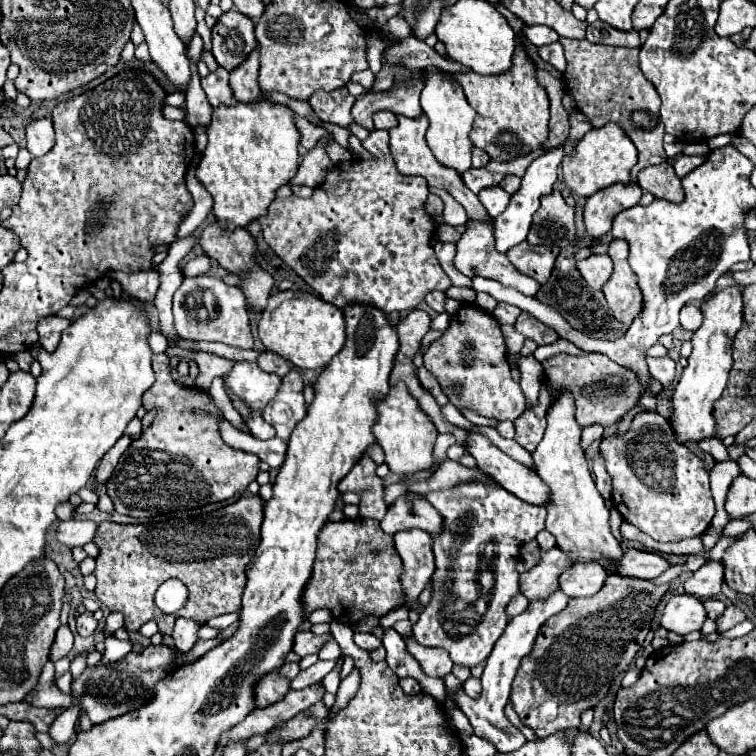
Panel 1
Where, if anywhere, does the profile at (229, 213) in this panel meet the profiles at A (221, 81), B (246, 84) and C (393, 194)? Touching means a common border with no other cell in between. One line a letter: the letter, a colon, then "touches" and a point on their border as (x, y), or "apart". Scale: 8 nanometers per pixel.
A: touches (225, 105)
B: touches (249, 102)
C: touches (267, 209)

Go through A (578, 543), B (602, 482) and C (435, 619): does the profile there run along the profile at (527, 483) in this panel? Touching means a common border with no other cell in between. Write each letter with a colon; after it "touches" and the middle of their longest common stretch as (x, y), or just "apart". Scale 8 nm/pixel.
A: touches (544, 483)
B: apart
C: touches (514, 494)

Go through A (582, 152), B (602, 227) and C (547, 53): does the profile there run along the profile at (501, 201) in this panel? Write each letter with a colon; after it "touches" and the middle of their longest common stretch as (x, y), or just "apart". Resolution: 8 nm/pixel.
A: apart
B: apart
C: apart

